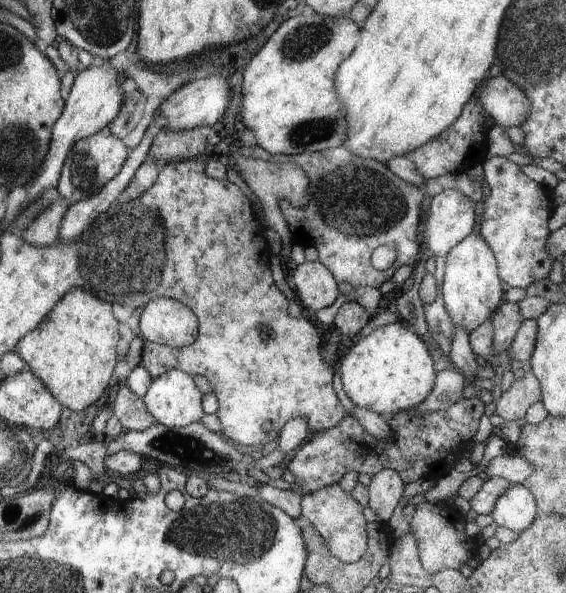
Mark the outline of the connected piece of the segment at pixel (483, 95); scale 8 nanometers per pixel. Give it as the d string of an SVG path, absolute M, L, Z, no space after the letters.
M504 75L496 76L496 78L488 76L477 89L475 98L482 106L486 116L491 116L496 125L502 127L518 127L522 125L525 118L528 117L531 106L526 94L516 84L513 84L508 78L505 78Z

